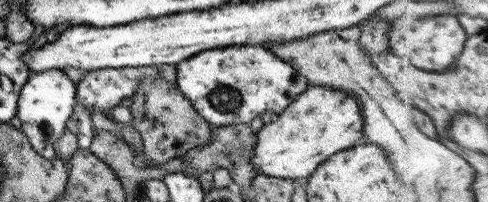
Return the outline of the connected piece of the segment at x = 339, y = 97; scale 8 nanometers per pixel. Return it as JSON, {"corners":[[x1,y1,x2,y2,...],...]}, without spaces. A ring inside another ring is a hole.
{"corners":[[309,85,305,92,299,94,297,99,287,106,287,109,283,110,278,116,269,118,269,124,265,124,255,135,257,139,256,152,252,162,257,167,258,174,288,181,305,179,334,153,362,143,365,139,363,126,362,109,359,100,353,94,337,91,337,89,331,89,331,87]]}

